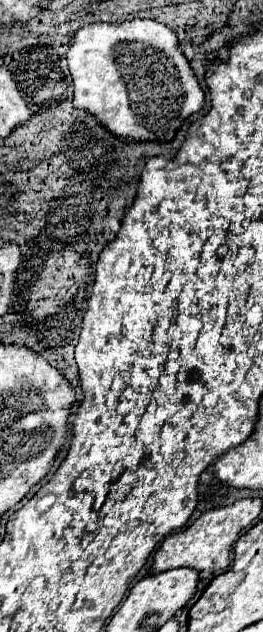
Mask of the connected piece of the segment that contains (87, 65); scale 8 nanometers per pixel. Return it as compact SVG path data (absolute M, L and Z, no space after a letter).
M131 19L123 23L97 23L85 25L73 35L73 43L67 51L67 61L75 85L73 105L97 119L121 141L157 141L169 143L181 129L187 117L201 111L205 105L205 93L181 51L179 39L173 29L151 19Z

